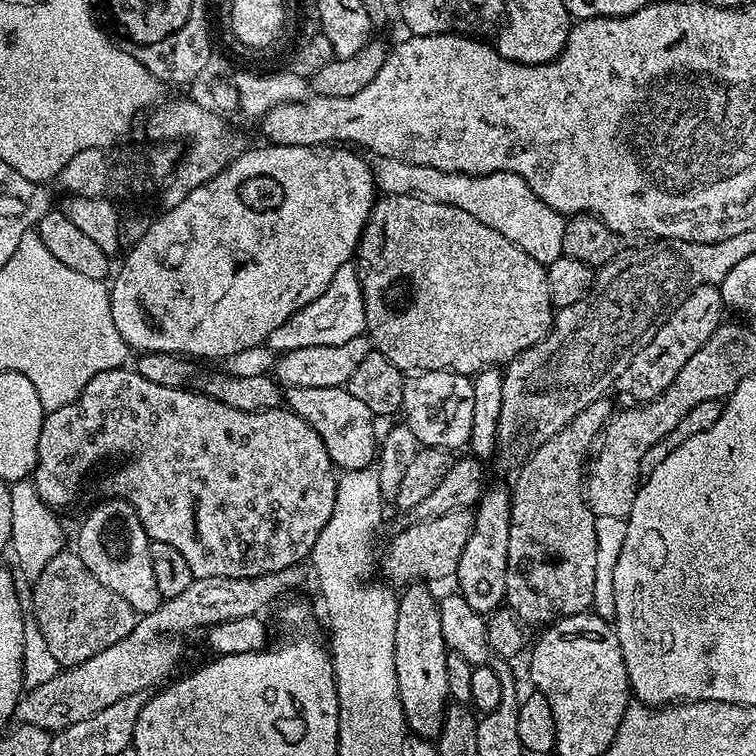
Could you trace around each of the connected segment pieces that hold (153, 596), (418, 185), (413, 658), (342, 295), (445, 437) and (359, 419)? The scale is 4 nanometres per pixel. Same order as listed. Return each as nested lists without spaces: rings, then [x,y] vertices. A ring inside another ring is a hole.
[[[119,498],[111,499],[98,505],[83,522],[78,534],[76,553],[98,582],[121,595],[138,614],[144,615],[162,603],[151,569],[151,540],[145,534],[145,528],[132,504]]]
[[[382,156],[374,164],[374,183],[381,193],[390,196],[417,196],[423,200],[466,210],[483,225],[498,230],[508,241],[513,241],[520,249],[526,250],[539,264],[550,265],[563,255],[565,217],[546,206],[530,190],[529,184],[513,172],[495,172],[475,177],[434,170],[434,166],[414,166],[398,158]]]
[[[413,582],[399,593],[398,622],[394,626],[394,670],[398,678],[398,694],[402,702],[408,731],[413,736],[434,742],[442,730],[444,712],[450,697],[446,686],[446,658],[449,650],[442,638],[440,605],[437,597],[432,597],[429,585]]]
[[[349,262],[338,266],[338,274],[302,310],[298,310],[278,330],[274,330],[267,338],[267,347],[277,354],[283,354],[290,350],[302,350],[306,346],[338,346],[342,342],[350,342],[350,338],[358,338],[365,335],[364,327],[364,295],[360,285],[360,274],[355,263]]]
[[[421,372],[405,379],[402,416],[423,447],[445,450],[464,448],[471,438],[473,413],[472,380],[461,372]]]
[[[314,386],[313,388],[289,388],[286,392],[286,407],[298,418],[302,418],[322,438],[326,446],[326,454],[330,454],[333,465],[344,472],[353,472],[359,468],[369,467],[378,456],[378,432],[376,436],[377,421],[372,415],[370,406],[364,405],[354,394],[348,392],[347,387]]]

